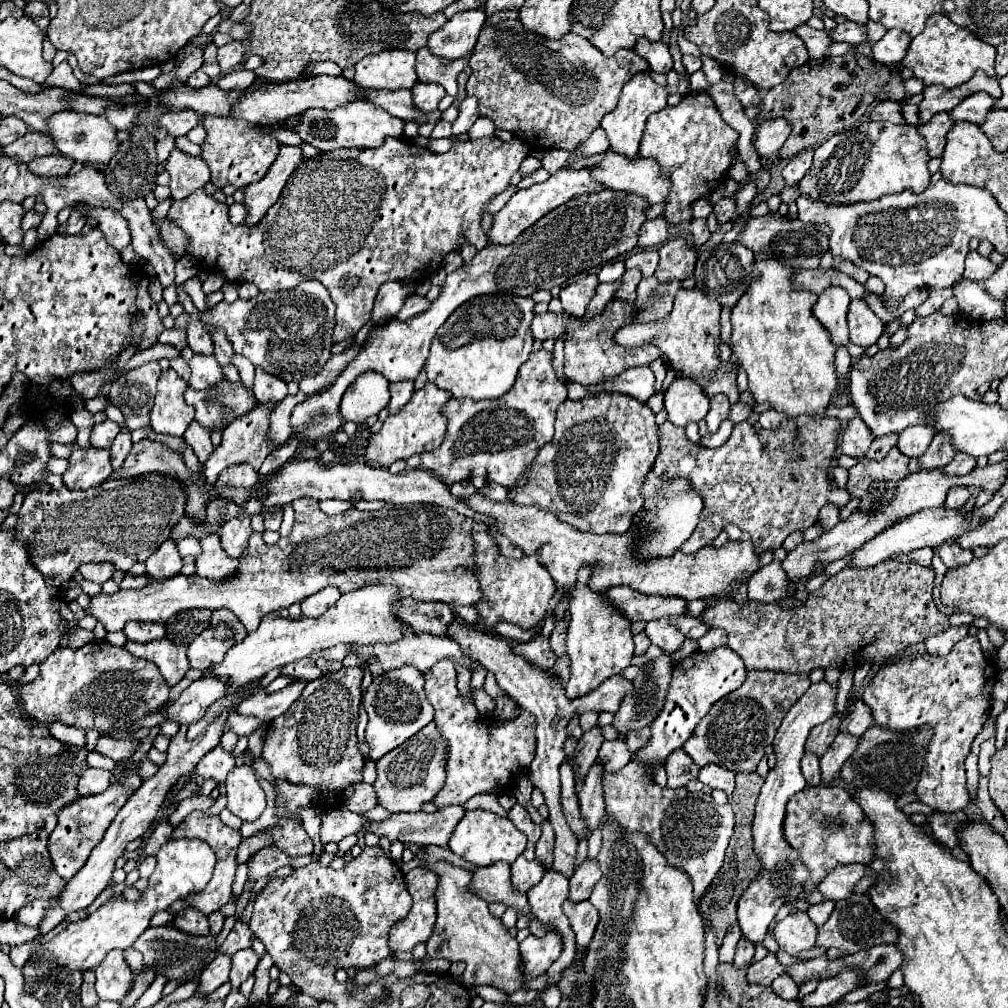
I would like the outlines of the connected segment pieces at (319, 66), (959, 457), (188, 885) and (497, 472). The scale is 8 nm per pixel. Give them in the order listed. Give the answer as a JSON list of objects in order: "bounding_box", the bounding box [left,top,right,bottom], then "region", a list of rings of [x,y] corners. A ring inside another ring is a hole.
[{"bounding_box":[303,62,341,76],"region":[[[311,62],[305,66],[303,74],[329,74],[329,76],[341,76],[341,68],[335,62]]]},{"bounding_box":[943,454,975,476],"region":[[[955,454],[955,458],[951,460],[951,464],[943,466],[945,474],[955,474],[955,476],[965,476],[975,468],[975,458],[967,456],[967,454]]]},{"bounding_box":[23,838,215,992],"region":[[[199,838],[193,840],[169,840],[161,846],[157,852],[157,868],[149,876],[147,888],[141,892],[141,900],[125,900],[125,898],[111,898],[107,900],[99,910],[89,914],[83,920],[71,922],[61,934],[57,934],[53,940],[37,946],[31,952],[31,958],[23,966],[25,976],[25,990],[31,992],[31,986],[39,980],[43,980],[49,974],[49,968],[53,964],[61,964],[65,970],[89,970],[99,966],[109,950],[115,948],[131,948],[133,942],[149,928],[149,922],[155,912],[169,910],[169,906],[179,900],[187,898],[191,894],[201,892],[207,882],[211,880],[215,866],[215,854],[213,850]],[[33,964],[39,964],[41,968],[33,968]]]},{"bounding_box":[421,352,567,498],"region":[[[533,352],[519,368],[513,388],[497,400],[475,402],[471,398],[451,398],[443,406],[443,416],[449,422],[445,440],[437,450],[421,454],[421,466],[449,482],[483,476],[487,482],[497,482],[507,488],[511,498],[539,448],[551,442],[557,408],[567,398],[567,388],[555,376],[551,358],[551,352]]]}]

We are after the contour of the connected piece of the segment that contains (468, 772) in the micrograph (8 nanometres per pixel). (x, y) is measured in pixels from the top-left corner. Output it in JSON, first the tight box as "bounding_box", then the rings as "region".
{"bounding_box":[423,658,535,808],"region":[[[449,658],[437,662],[423,676],[427,698],[435,708],[435,722],[441,728],[443,738],[449,742],[447,780],[433,798],[435,806],[443,808],[449,804],[465,804],[475,794],[497,792],[529,770],[529,764],[535,758],[535,716],[521,712],[519,718],[503,726],[495,726],[493,720],[479,716],[475,704],[461,698],[457,692],[455,664]]]}

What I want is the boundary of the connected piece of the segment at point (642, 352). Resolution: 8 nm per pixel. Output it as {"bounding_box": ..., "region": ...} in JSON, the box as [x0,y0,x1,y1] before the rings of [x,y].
{"bounding_box":[531,298,661,386],"region":[[[613,298],[611,302],[607,302],[607,308],[595,314],[591,320],[571,318],[571,314],[567,312],[535,314],[533,324],[531,324],[531,334],[533,338],[541,338],[541,341],[544,341],[545,338],[561,338],[561,332],[563,332],[565,334],[565,376],[567,380],[579,382],[583,386],[599,384],[599,382],[607,382],[607,378],[615,378],[617,374],[633,366],[651,364],[653,360],[661,356],[661,350],[653,346],[653,342],[645,342],[643,346],[633,346],[633,348],[625,348],[615,342],[615,330],[637,322],[639,312],[641,310],[635,308],[631,302],[619,302],[617,298]]]}

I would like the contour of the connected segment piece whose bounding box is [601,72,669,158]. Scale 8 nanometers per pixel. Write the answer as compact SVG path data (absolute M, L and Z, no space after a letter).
M649 72L635 74L623 86L615 110L611 110L609 114L605 114L603 120L601 120L601 128L607 132L611 150L613 152L619 152L619 154L623 154L627 158L635 158L639 154L639 142L643 138L643 130L645 130L645 122L647 122L649 114L663 110L667 106L667 96L669 96L667 94L667 88L655 84Z

